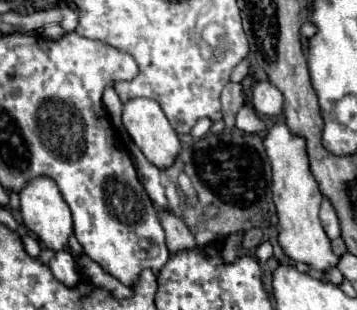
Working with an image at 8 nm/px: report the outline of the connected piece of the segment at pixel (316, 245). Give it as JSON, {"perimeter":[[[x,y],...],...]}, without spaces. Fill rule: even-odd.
{"perimeter":[[[279,120],[273,128],[267,130],[265,150],[273,168],[273,202],[275,202],[277,218],[279,218],[279,224],[277,224],[279,246],[295,262],[303,262],[319,272],[331,270],[339,262],[339,256],[331,250],[331,240],[327,238],[319,220],[319,206],[321,206],[323,196],[317,188],[315,178],[309,172],[305,140],[293,136],[287,124]]]}

